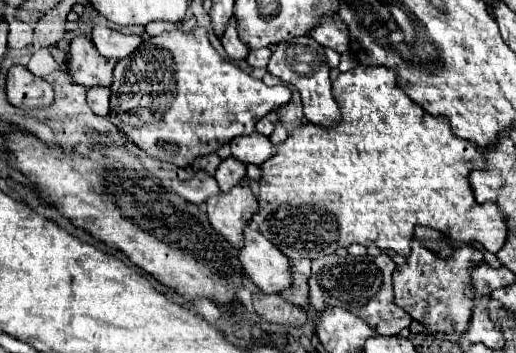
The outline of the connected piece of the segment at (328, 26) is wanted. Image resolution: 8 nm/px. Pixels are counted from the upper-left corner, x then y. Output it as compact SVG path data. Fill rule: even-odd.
M338 17L332 23L322 23L316 29L312 29L312 37L322 47L330 47L338 53L348 51L348 27L344 27Z

